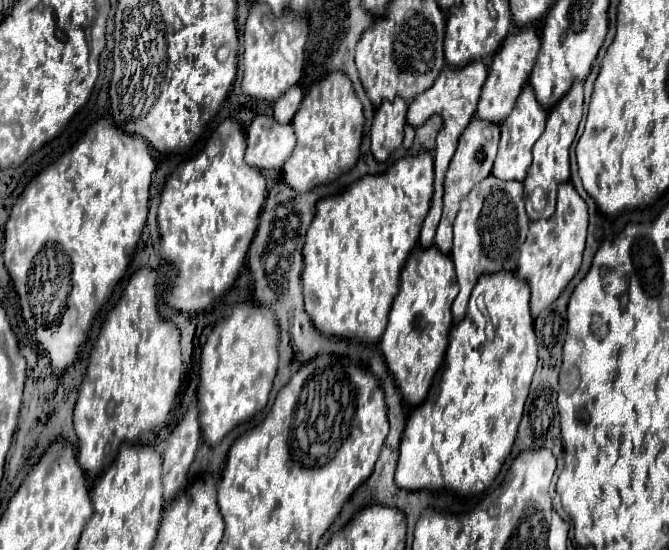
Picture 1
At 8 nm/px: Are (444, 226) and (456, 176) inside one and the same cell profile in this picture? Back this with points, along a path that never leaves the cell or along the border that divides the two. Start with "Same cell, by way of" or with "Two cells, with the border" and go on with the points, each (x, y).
Same cell, by way of (448, 201)

